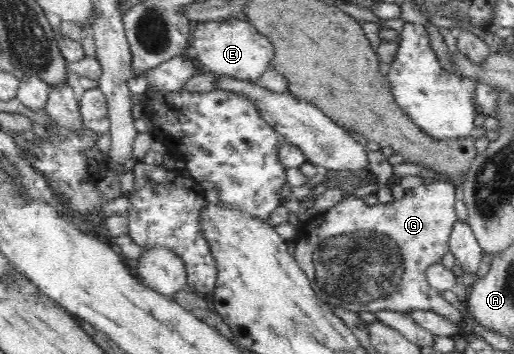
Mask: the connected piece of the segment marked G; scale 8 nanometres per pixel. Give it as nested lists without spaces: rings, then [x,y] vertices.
[[[435,178],[405,194],[402,200],[390,204],[378,202],[375,206],[366,206],[364,200],[348,198],[325,213],[314,214],[309,220],[300,221],[294,258],[311,280],[311,287],[317,296],[330,306],[356,313],[431,310],[463,328],[463,316],[457,305],[448,303],[440,291],[432,289],[425,275],[428,266],[439,263],[440,258],[449,251],[450,236],[457,222],[455,186]]]

